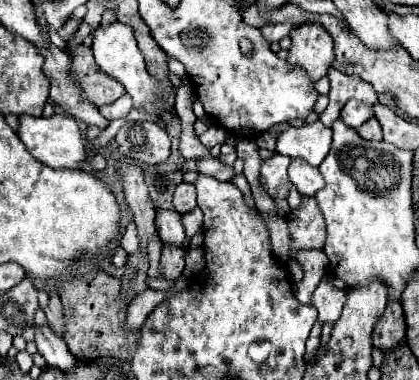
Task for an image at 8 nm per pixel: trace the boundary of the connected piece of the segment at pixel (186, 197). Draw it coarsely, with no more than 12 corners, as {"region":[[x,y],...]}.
{"region":[[181,182],[173,194],[177,212],[191,212],[195,204],[193,184]]}

